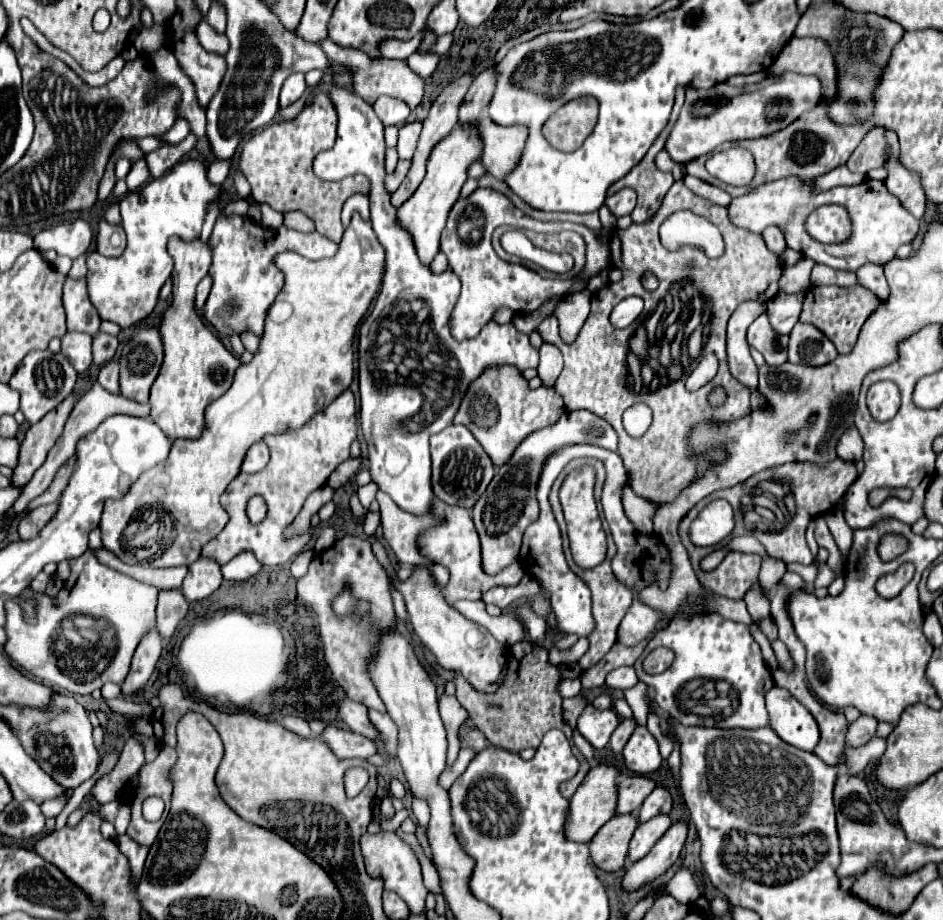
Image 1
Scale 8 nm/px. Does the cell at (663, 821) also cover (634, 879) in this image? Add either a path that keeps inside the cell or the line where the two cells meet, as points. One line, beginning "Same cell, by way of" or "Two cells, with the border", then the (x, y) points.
Two cells, with the border (629, 863), (638, 862), (649, 854), (653, 846), (659, 841), (659, 838), (663, 837), (663, 834), (667, 832), (672, 824)

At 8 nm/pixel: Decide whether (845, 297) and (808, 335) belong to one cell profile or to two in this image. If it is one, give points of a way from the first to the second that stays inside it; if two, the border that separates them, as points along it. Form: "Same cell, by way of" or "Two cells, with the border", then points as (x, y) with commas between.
Two cells, with the border (799, 321), (802, 324), (812, 324), (815, 328), (821, 330), (823, 334), (826, 334), (835, 345), (838, 355)

